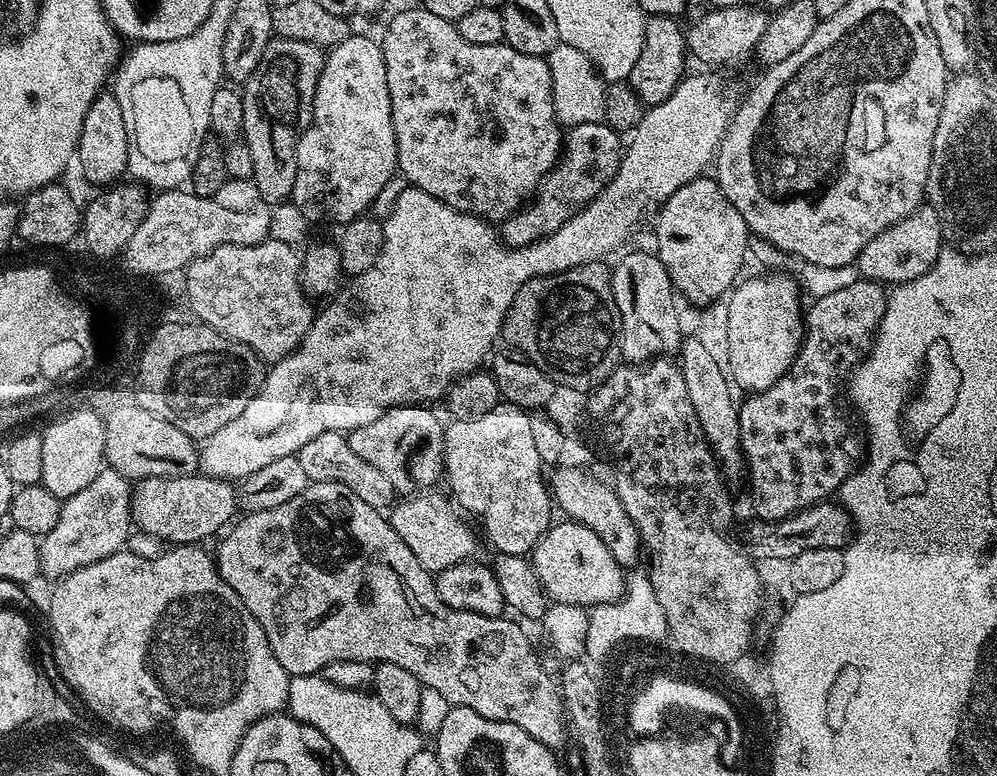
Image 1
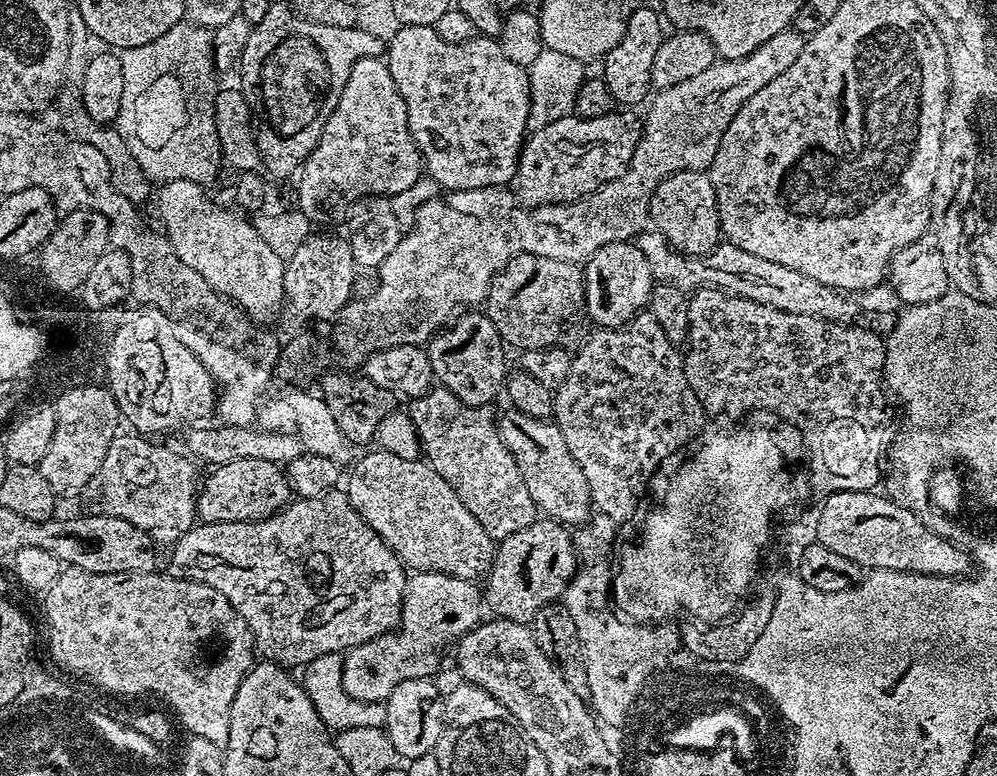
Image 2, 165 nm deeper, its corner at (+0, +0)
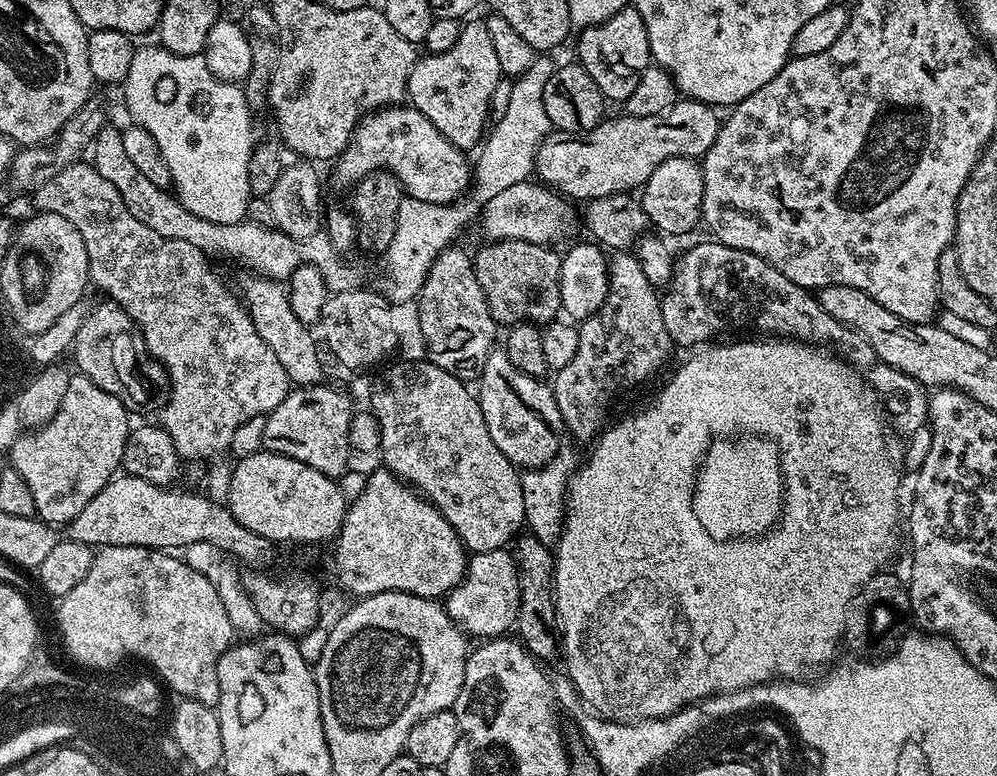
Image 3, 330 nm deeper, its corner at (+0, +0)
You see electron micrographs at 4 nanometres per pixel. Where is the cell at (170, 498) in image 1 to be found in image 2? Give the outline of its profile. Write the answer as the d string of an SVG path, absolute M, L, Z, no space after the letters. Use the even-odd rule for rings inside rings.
M242 458L238 462L219 465L198 496L198 516L205 524L246 522L273 516L293 499L293 486L285 469L262 458Z

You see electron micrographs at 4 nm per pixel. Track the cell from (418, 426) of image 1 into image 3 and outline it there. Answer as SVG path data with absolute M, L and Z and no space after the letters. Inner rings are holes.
M247 274L240 280L238 295L248 310L248 317L254 322L254 330L270 350L274 350L278 362L286 370L289 381L296 386L321 383L320 352L316 340L311 336L309 325L303 324L294 314L289 300L289 289L281 281L259 274Z

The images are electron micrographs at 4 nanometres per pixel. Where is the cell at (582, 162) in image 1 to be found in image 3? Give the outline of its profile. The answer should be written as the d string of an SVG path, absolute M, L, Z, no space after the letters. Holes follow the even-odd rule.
M687 98L677 99L675 104L658 114L629 116L620 114L620 117L605 119L590 132L571 134L551 131L539 146L536 152L533 169L537 179L558 194L573 201L587 202L600 197L608 197L612 193L632 192L641 189L645 182L666 162L666 158L685 156L691 160L703 158L714 146L722 123L717 109L711 104L704 104L701 100Z

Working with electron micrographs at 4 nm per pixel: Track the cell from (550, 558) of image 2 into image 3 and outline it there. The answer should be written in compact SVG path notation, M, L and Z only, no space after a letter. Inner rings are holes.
M507 547L471 553L464 577L446 597L450 618L469 637L503 637L507 633L504 631L515 625L516 615L520 612L519 573L513 553Z

